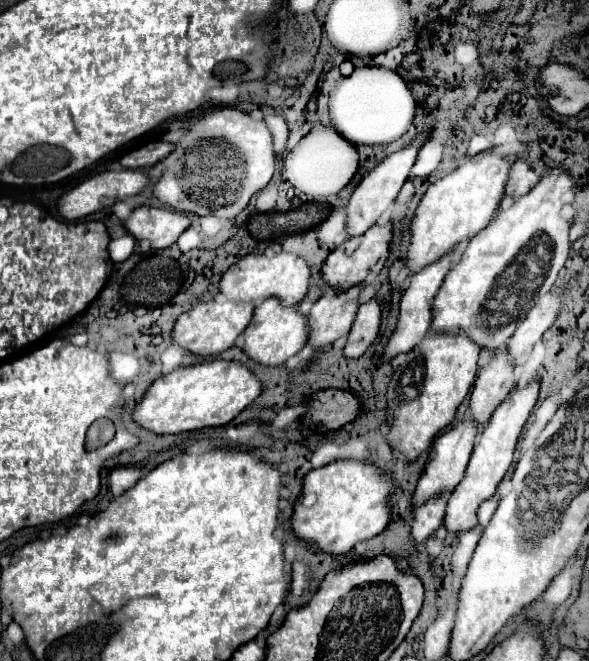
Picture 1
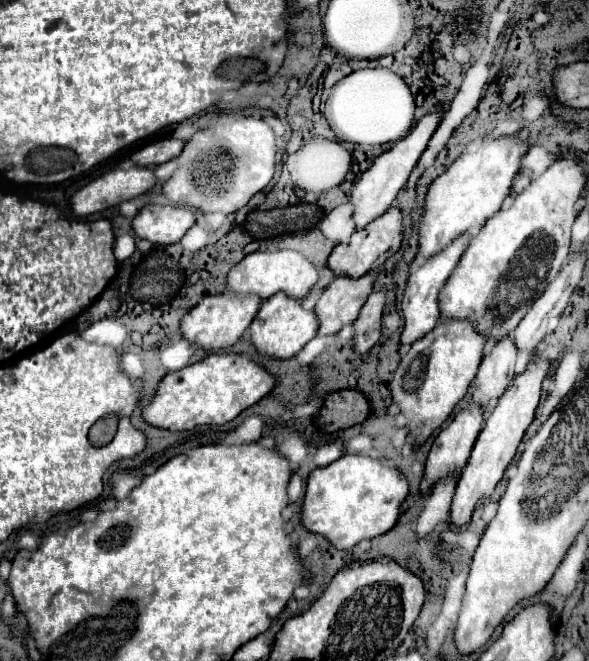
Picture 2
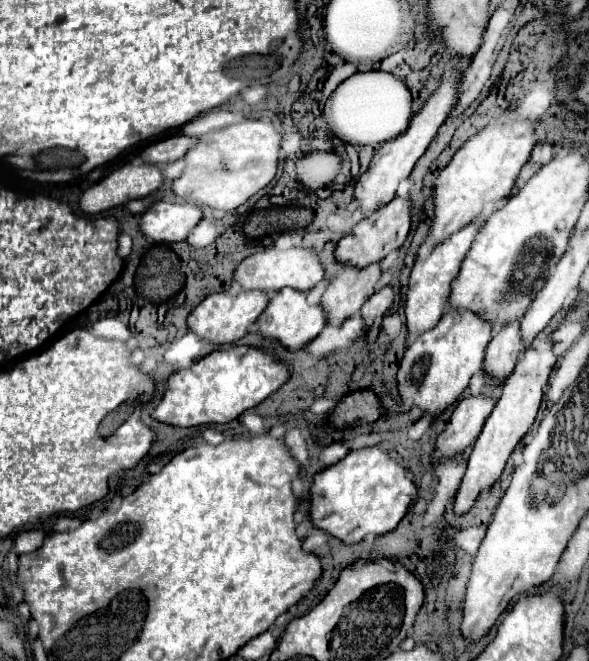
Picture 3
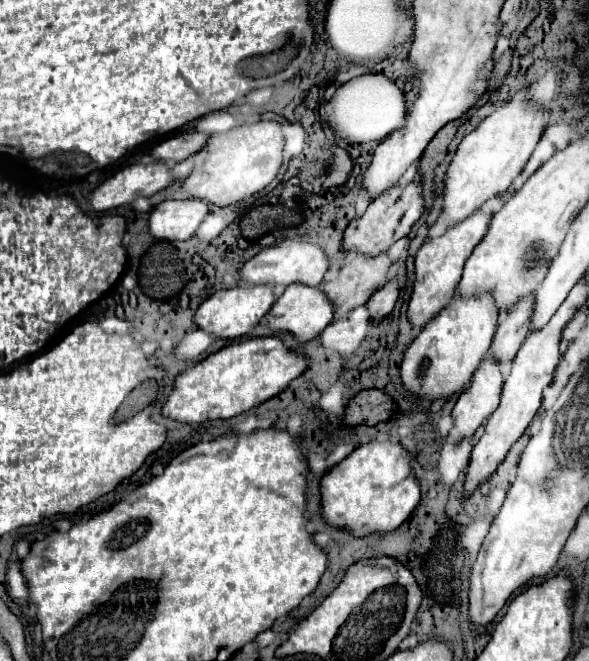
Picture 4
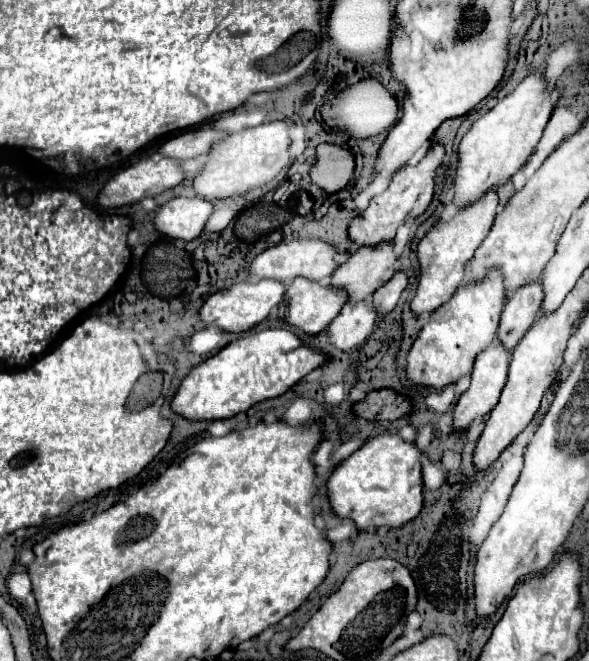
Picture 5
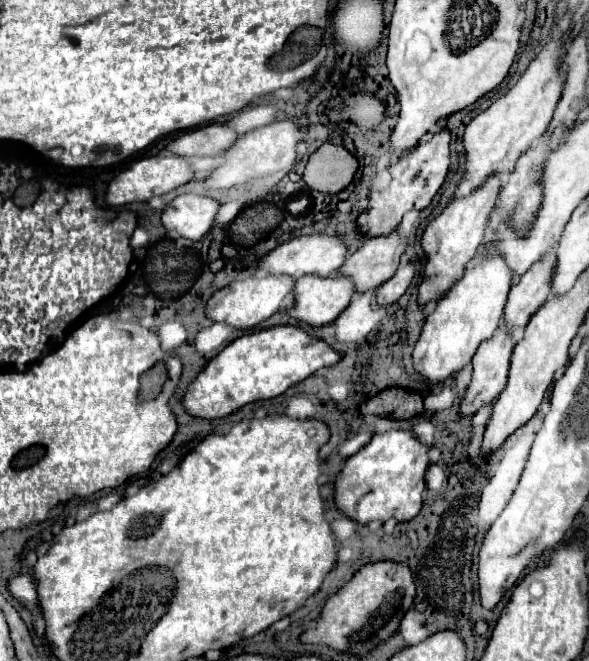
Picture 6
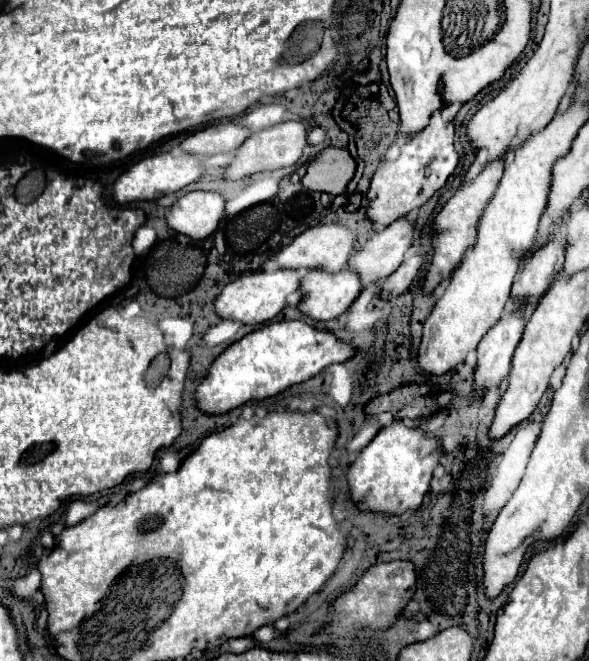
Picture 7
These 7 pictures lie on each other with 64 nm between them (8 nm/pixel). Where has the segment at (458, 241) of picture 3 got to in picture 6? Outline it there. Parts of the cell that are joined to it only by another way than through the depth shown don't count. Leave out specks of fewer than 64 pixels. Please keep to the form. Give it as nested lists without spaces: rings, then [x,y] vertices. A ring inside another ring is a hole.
[[[490,176],[484,186],[480,186],[476,192],[462,200],[454,200],[438,218],[434,218],[422,236],[422,250],[426,254],[424,264],[424,276],[418,290],[418,304],[424,308],[432,300],[440,300],[452,284],[464,274],[466,264],[472,260],[472,256],[478,252],[482,240],[484,240],[484,228],[488,224],[488,216],[492,214],[492,208],[496,206],[496,196],[500,192],[500,176]]]

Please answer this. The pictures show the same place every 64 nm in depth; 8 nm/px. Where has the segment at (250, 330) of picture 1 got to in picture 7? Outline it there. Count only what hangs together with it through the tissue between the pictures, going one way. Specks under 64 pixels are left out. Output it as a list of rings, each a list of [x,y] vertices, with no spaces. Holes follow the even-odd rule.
[[[350,268],[336,274],[308,270],[300,282],[302,300],[298,310],[316,322],[332,320],[344,314],[362,290],[358,274]]]

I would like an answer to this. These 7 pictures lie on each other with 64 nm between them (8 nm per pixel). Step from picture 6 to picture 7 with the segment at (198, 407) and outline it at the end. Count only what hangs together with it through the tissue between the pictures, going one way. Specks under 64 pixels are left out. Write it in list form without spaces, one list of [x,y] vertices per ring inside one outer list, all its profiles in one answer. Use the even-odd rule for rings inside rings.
[[[284,320],[272,322],[254,330],[230,344],[210,366],[208,374],[198,384],[194,398],[196,408],[206,414],[224,414],[230,412],[248,400],[262,400],[276,396],[286,388],[310,380],[322,368],[344,362],[352,358],[354,350],[350,344],[338,342],[332,332],[312,330],[302,320]]]

